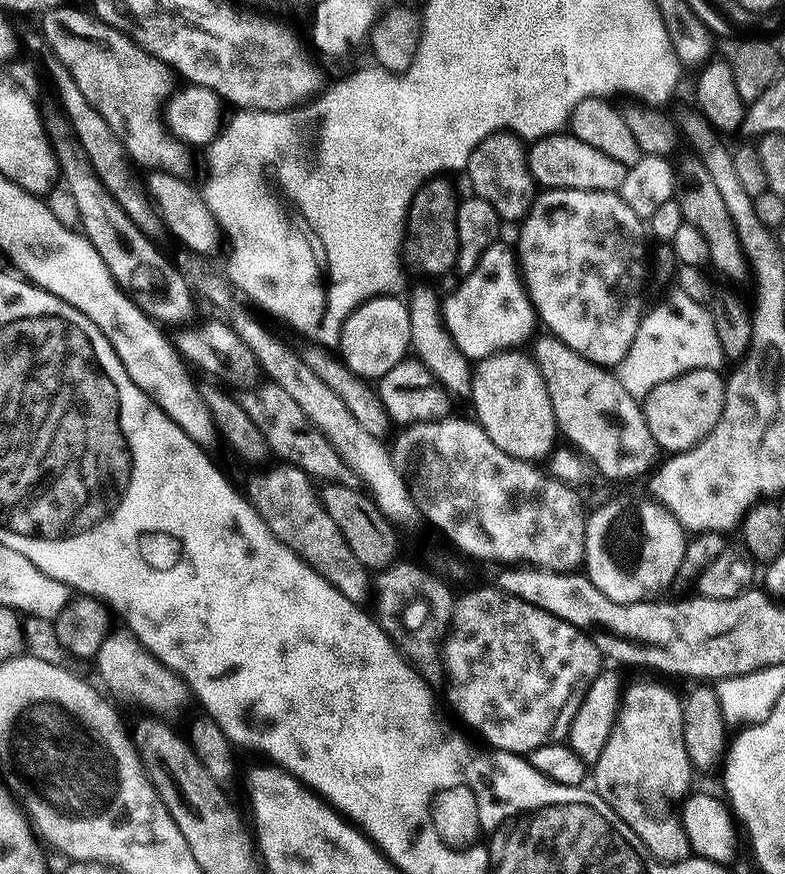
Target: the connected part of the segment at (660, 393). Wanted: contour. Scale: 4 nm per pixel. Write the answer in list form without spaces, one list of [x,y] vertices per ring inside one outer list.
[[[694,370],[654,386],[654,390],[643,397],[646,426],[650,426],[657,449],[664,451],[665,448],[668,454],[688,452],[711,434],[724,409],[726,380],[720,375],[717,370]]]

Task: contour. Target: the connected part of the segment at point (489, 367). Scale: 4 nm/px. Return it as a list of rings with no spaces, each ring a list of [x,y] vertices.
[[[509,350],[507,352],[497,352],[494,356],[487,356],[485,360],[479,361],[475,365],[472,373],[472,393],[470,403],[475,419],[486,430],[490,442],[498,446],[506,454],[510,454],[519,460],[529,462],[540,462],[540,459],[551,457],[554,449],[557,447],[558,429],[554,410],[550,406],[550,394],[546,390],[546,382],[538,370],[536,361],[531,355],[525,354],[520,350]]]

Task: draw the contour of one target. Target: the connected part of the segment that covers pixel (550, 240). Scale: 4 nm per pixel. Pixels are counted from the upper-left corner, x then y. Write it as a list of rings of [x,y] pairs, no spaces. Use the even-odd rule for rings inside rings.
[[[550,188],[541,191],[532,201],[532,207],[527,216],[519,221],[520,248],[518,244],[518,263],[522,269],[524,286],[528,289],[528,297],[536,308],[536,314],[541,325],[544,324],[549,333],[560,339],[563,344],[570,346],[578,354],[582,354],[590,362],[601,366],[618,366],[622,358],[630,350],[630,342],[634,342],[634,334],[638,334],[641,316],[645,315],[644,308],[644,240],[640,237],[642,220],[635,216],[630,206],[616,192],[599,192],[598,190],[574,190],[573,188]]]

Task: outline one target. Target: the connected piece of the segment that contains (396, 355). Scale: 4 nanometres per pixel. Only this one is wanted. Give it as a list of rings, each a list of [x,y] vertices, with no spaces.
[[[399,295],[376,296],[365,300],[346,318],[340,331],[338,356],[345,367],[368,382],[379,381],[410,352],[407,306]]]

